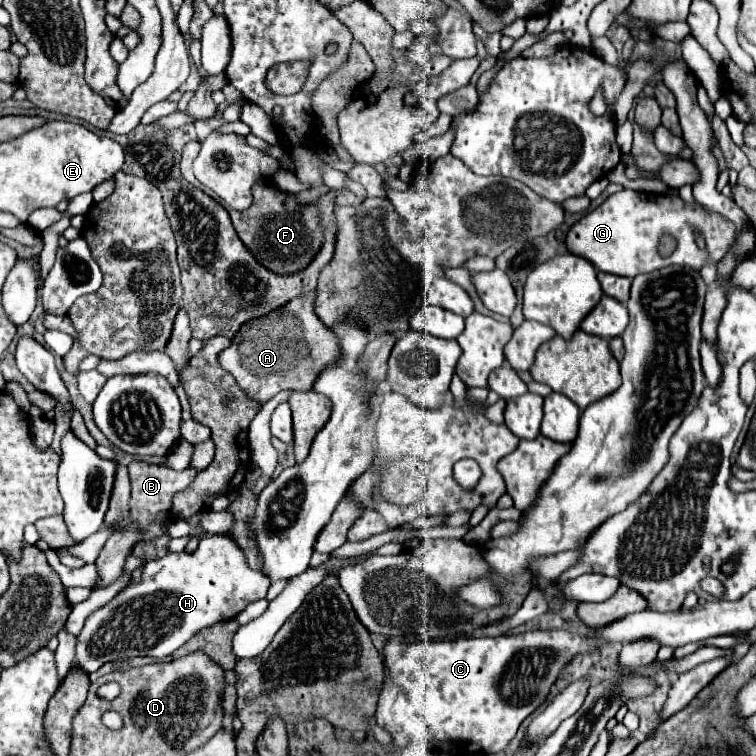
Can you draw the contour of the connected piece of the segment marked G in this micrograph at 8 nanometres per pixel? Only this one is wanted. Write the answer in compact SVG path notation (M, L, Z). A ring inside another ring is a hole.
M623 189L607 197L595 211L579 219L567 233L567 249L575 255L585 257L595 265L597 271L637 277L639 273L651 273L669 265L691 267L701 271L707 263L719 263L727 249L737 237L737 227L717 213L705 211L703 205L685 203L679 195L655 195ZM695 231L701 231L707 247L699 249L695 243ZM669 233L677 239L677 251L669 257L657 253L659 237Z

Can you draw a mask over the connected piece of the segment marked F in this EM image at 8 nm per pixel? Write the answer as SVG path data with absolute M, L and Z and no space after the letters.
M265 177L253 185L253 205L249 209L227 209L227 213L243 245L253 253L253 257L257 257L257 261L261 261L261 265L267 265L267 269L277 275L293 275L299 273L299 269L305 269L305 265L309 265L309 261L313 261L321 251L325 241L315 201L301 203L295 195L277 189L271 179Z

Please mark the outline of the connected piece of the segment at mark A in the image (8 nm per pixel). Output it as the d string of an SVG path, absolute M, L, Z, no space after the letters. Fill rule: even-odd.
M307 293L293 299L279 311L273 311L265 317L245 323L241 331L235 335L231 347L219 355L221 367L237 379L239 387L247 395L265 403L271 397L275 397L281 389L309 391L313 389L313 381L317 381L317 373L325 369L325 365L333 365L333 361L337 361L337 335L319 321L319 317L313 311L313 301L315 301L315 293Z

